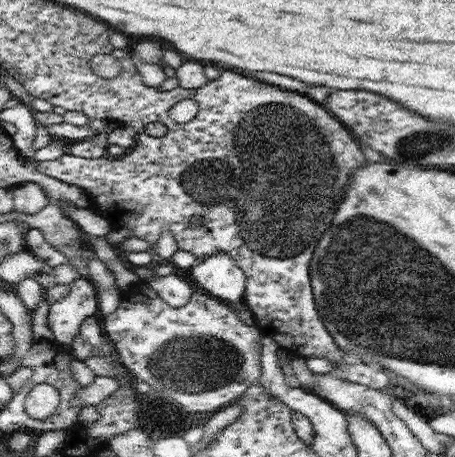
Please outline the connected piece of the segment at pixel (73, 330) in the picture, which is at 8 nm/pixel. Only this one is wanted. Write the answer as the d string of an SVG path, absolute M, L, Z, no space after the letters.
M75 279L69 293L49 305L47 325L59 345L71 345L79 335L83 321L97 311L97 289L89 279Z

